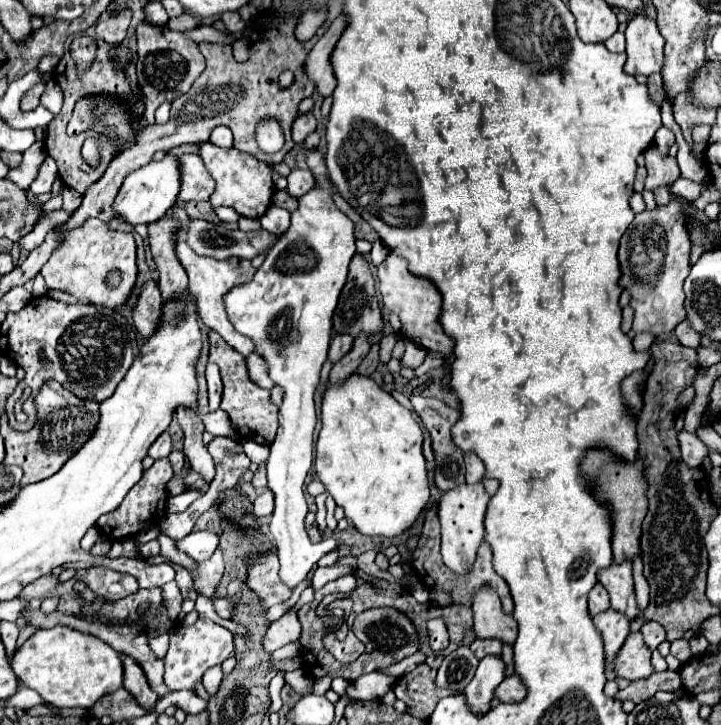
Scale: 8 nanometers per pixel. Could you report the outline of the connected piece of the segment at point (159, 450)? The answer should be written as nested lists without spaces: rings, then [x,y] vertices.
[[[165,431],[165,433],[151,445],[149,455],[151,455],[153,459],[163,459],[163,457],[167,457],[167,455],[171,453],[171,449],[173,449],[173,445],[171,445],[171,435],[169,435],[169,431]]]

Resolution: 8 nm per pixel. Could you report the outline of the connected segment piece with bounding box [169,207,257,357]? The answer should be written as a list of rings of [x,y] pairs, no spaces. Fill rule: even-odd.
[[[173,207],[169,213],[181,223],[179,237],[177,237],[177,257],[179,257],[181,265],[185,267],[185,271],[187,271],[187,275],[189,275],[189,291],[191,291],[191,295],[195,297],[195,303],[197,303],[201,321],[203,321],[209,329],[217,331],[233,349],[237,349],[237,351],[243,353],[245,357],[251,355],[251,353],[255,353],[255,343],[253,343],[253,339],[249,339],[249,337],[237,333],[235,327],[231,325],[229,317],[227,317],[227,311],[225,311],[225,305],[223,305],[223,297],[225,297],[233,287],[251,281],[257,269],[253,269],[251,261],[247,261],[247,259],[215,261],[215,259],[211,259],[211,257],[199,257],[199,255],[195,255],[195,253],[191,253],[191,247],[185,245],[185,243],[187,243],[187,241],[185,241],[185,237],[187,237],[187,225],[189,225],[187,213],[185,213],[183,209],[179,209],[179,207]]]

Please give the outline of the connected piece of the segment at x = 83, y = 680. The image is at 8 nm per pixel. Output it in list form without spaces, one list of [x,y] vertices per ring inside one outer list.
[[[65,625],[37,629],[21,647],[15,649],[11,667],[23,685],[35,689],[45,703],[59,709],[87,709],[97,699],[123,685],[123,665],[119,653],[95,635],[83,635]]]

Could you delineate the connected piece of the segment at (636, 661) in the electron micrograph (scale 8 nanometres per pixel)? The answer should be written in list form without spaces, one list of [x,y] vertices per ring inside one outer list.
[[[631,633],[627,637],[627,645],[623,645],[619,653],[619,661],[615,661],[615,675],[627,681],[635,681],[647,679],[651,673],[651,649],[645,645],[641,633]]]

